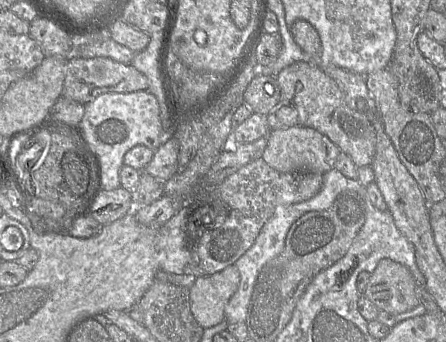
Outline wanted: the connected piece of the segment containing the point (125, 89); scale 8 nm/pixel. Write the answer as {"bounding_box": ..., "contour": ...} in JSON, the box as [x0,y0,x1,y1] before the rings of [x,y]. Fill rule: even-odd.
{"bounding_box":[62,57,148,105],"contour":[[[74,57],[66,62],[62,96],[85,105],[104,93],[130,93],[147,91],[148,88],[147,77],[131,64],[122,64],[105,57]]]}

